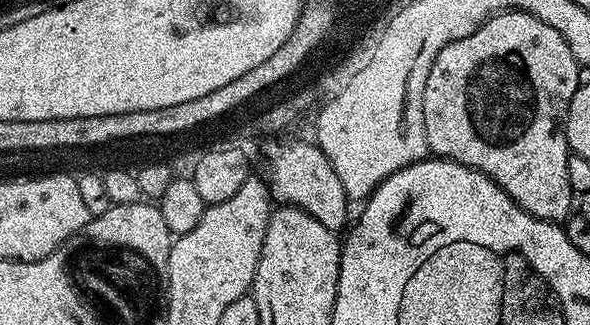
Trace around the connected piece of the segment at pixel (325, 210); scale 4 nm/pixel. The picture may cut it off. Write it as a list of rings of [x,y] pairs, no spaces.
[[[271,140],[266,149],[266,161],[270,164],[270,196],[282,205],[295,205],[303,209],[316,223],[324,223],[328,231],[341,234],[347,228],[346,216],[352,208],[344,191],[344,183],[340,183],[340,175],[332,167],[332,163],[322,154],[317,144],[306,141]]]

